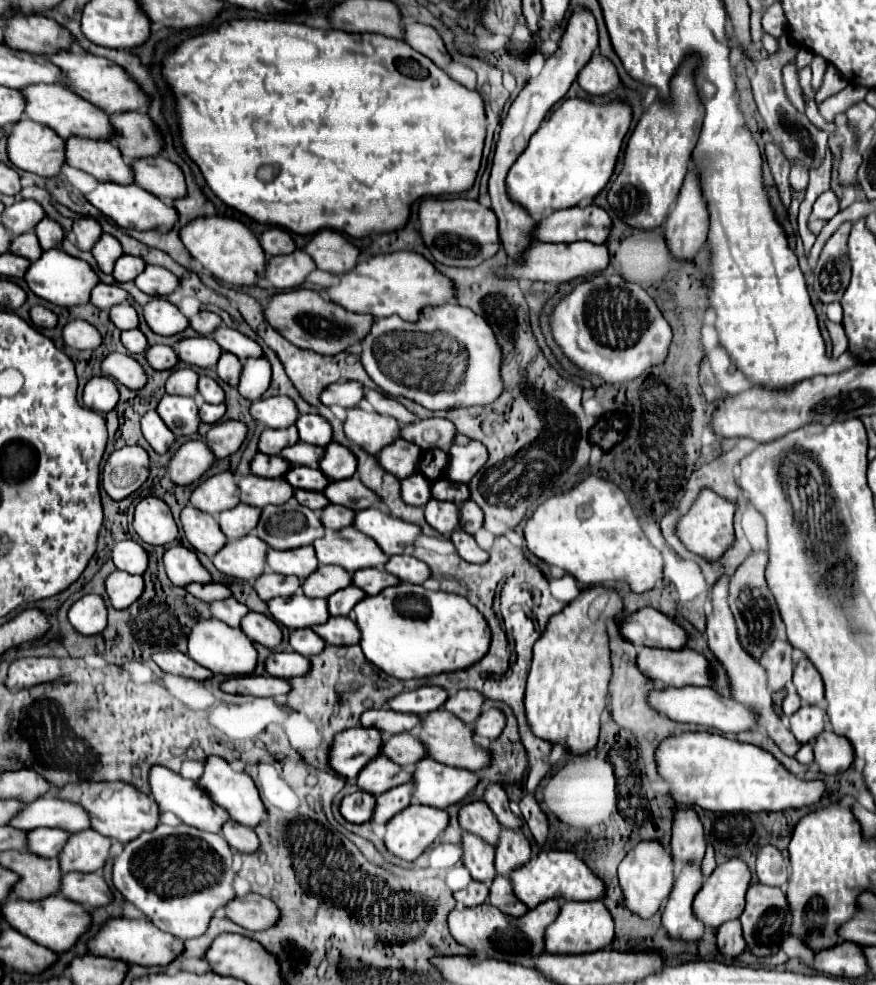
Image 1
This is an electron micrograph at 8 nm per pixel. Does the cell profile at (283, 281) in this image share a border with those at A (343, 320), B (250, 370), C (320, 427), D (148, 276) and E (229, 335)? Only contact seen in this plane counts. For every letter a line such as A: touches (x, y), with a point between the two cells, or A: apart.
A: touches (288, 289)
B: apart
C: apart
D: apart
E: apart

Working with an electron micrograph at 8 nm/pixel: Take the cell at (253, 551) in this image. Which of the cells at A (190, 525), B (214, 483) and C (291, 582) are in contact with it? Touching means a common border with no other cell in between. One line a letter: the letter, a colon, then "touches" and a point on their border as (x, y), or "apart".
A: touches (220, 549)
B: apart
C: touches (257, 578)

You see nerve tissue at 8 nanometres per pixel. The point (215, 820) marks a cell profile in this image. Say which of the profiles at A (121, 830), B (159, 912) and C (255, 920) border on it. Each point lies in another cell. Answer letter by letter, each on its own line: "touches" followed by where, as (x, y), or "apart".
A: touches (155, 803)
B: touches (201, 829)
C: apart

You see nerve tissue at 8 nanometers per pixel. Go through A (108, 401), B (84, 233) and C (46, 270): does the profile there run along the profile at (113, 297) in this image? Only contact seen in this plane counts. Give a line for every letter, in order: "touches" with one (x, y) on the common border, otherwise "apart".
A: apart
B: apart
C: touches (91, 291)

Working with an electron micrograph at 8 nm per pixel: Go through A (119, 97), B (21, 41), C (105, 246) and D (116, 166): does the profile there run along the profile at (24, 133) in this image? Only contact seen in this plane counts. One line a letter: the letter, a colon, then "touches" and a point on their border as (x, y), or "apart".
A: apart
B: apart
C: apart
D: touches (63, 151)

